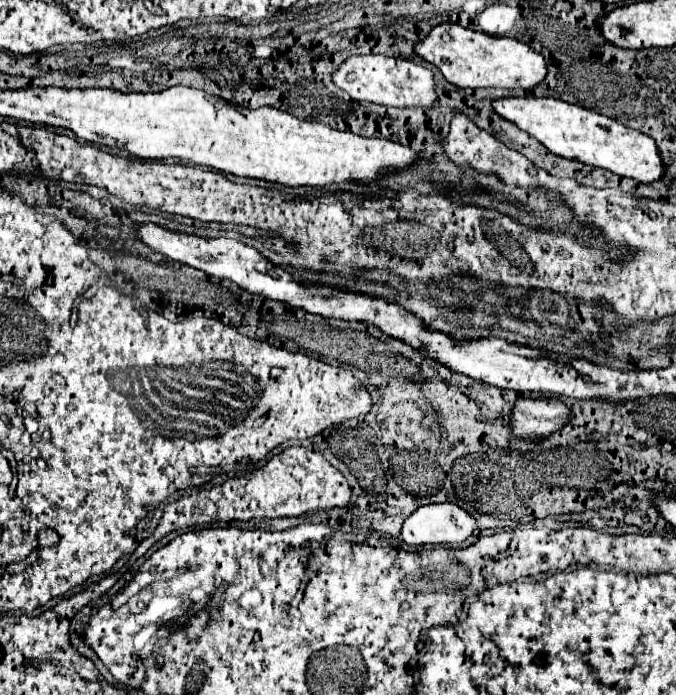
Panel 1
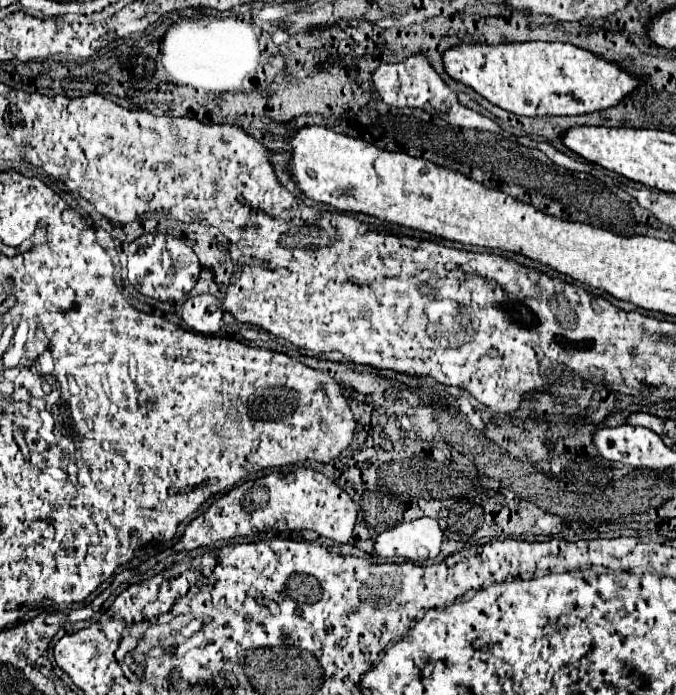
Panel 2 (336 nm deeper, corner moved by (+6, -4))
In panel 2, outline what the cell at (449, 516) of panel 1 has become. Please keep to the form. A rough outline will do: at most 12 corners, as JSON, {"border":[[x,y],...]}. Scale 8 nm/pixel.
{"border":[[422,517],[380,533],[384,559],[426,561],[440,553],[442,531]]}

